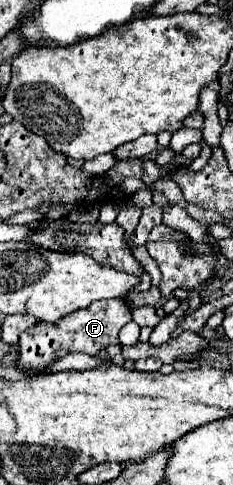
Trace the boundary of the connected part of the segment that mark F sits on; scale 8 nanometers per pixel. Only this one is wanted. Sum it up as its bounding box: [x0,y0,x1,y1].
[17,300,131,376]

